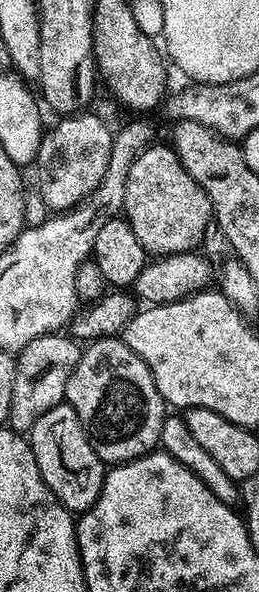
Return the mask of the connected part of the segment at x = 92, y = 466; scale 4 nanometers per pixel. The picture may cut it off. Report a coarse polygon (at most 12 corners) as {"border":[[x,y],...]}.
{"border":[[67,403],[32,424],[32,454],[73,514],[92,508],[105,462]]}

